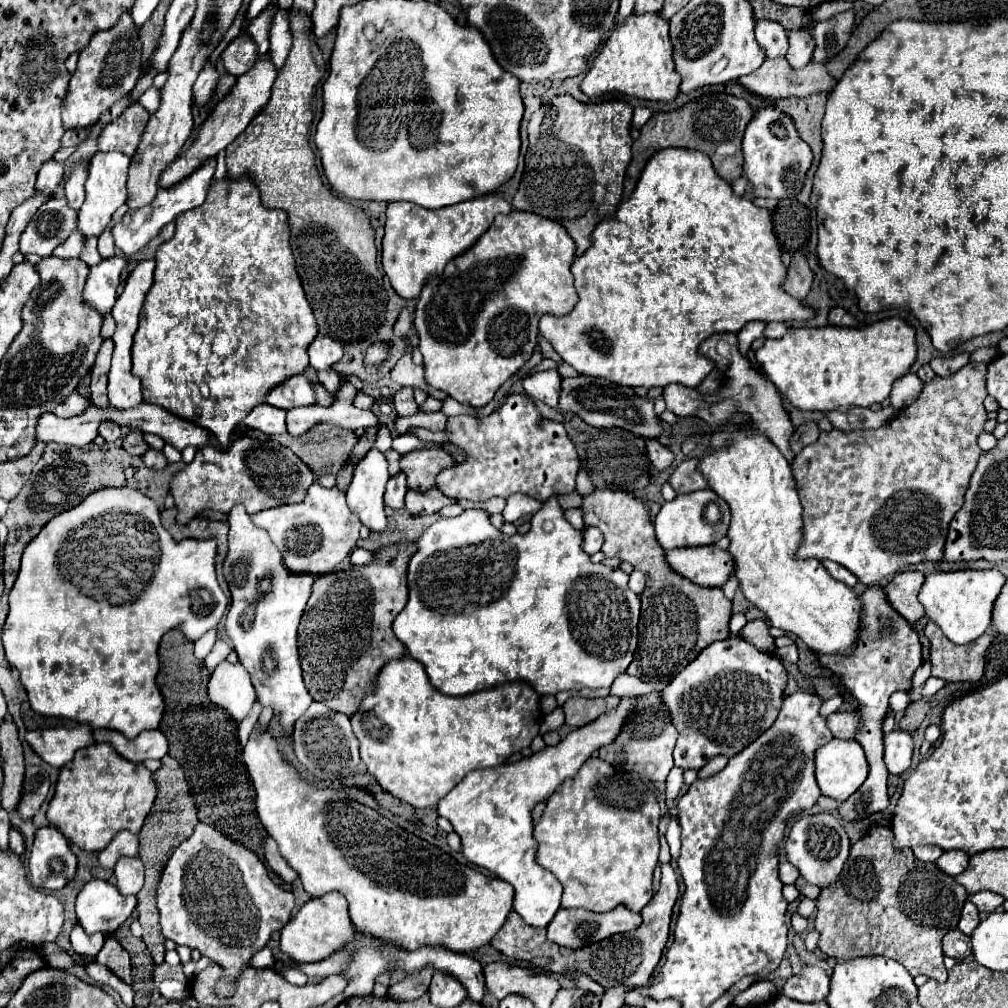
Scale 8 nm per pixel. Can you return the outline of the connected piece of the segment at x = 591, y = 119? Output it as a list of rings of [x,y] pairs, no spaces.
[[[558,94],[548,104],[542,104],[528,122],[530,146],[526,152],[526,168],[522,182],[512,200],[516,210],[534,212],[550,220],[560,222],[570,238],[576,242],[576,254],[584,254],[590,246],[590,234],[594,226],[616,212],[622,200],[622,182],[630,162],[630,122],[632,108],[622,100],[610,100],[600,104],[582,104],[570,94]]]

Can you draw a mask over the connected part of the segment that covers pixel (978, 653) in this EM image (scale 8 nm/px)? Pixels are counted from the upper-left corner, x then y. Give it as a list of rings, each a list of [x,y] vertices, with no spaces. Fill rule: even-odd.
[[[930,620],[926,624],[926,638],[932,644],[930,664],[932,676],[942,678],[946,682],[978,682],[984,674],[984,660],[986,648],[992,642],[992,634],[986,632],[976,642],[958,646],[944,638],[940,628]]]

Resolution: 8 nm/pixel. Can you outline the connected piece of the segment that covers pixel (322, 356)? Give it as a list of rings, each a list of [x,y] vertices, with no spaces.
[[[318,334],[314,338],[314,342],[308,346],[308,354],[310,354],[310,366],[316,370],[328,370],[332,368],[332,364],[336,364],[342,358],[342,344]]]

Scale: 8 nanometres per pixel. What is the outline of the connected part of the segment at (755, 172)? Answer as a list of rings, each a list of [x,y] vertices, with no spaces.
[[[762,108],[746,126],[742,138],[744,152],[744,176],[754,186],[756,198],[792,198],[802,190],[804,176],[812,164],[810,146],[800,140],[790,116],[776,108]]]

